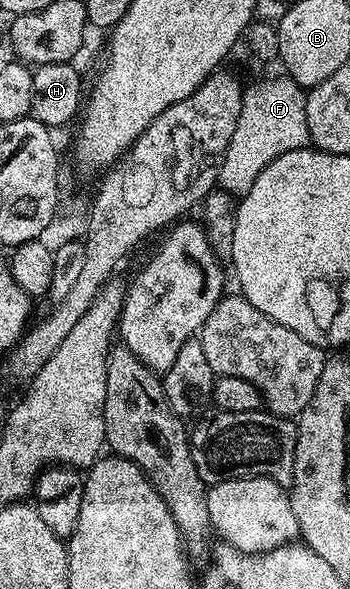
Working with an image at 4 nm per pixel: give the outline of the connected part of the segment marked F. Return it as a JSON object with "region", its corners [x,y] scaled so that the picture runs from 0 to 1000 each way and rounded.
{"region":[[[817,129],[711,144],[694,158],[674,222],[654,236],[623,285],[626,317],[657,331],[694,333],[800,261],[871,251],[883,244],[871,151]]]}

